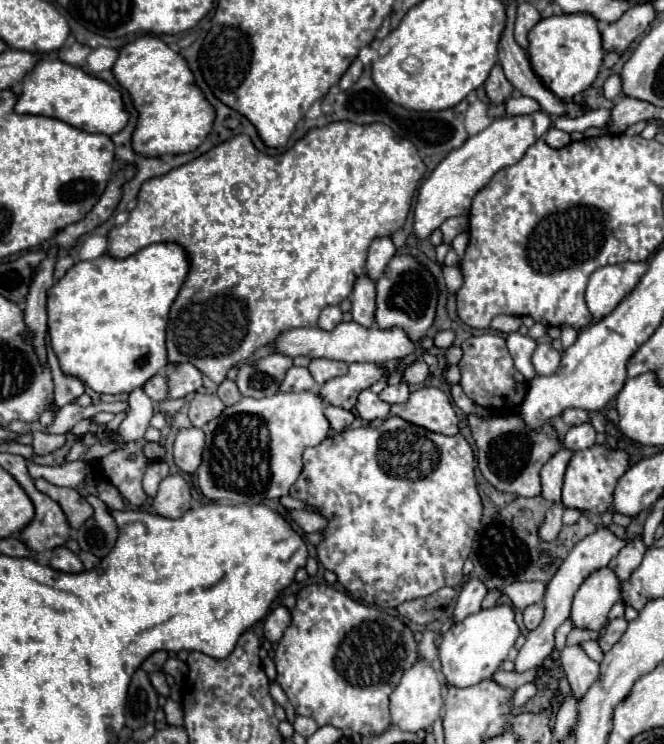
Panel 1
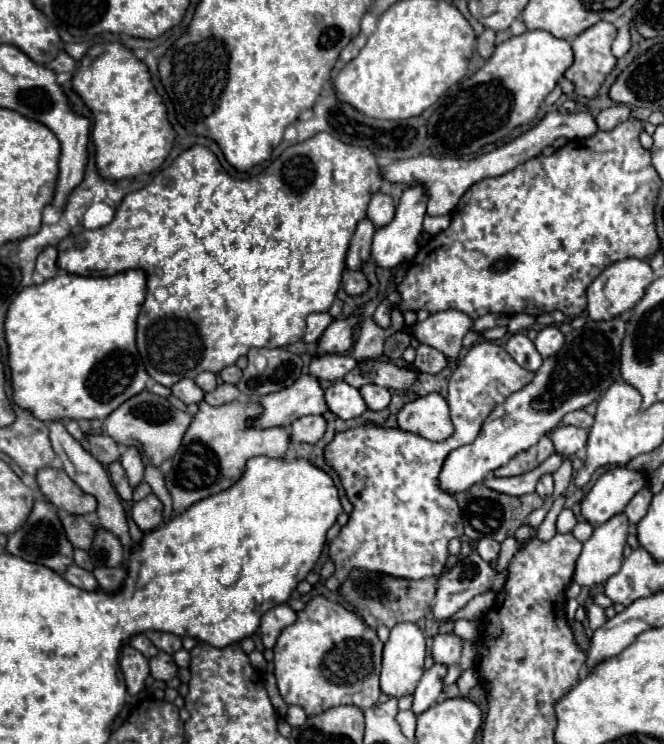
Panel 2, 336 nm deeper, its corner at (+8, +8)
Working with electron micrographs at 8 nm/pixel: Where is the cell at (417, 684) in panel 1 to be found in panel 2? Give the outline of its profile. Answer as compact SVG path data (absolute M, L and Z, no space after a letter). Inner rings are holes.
M400 622L390 630L390 640L384 644L384 660L382 660L382 674L380 674L380 688L390 698L402 698L416 690L416 684L424 672L424 658L426 658L426 636L424 632L412 622Z

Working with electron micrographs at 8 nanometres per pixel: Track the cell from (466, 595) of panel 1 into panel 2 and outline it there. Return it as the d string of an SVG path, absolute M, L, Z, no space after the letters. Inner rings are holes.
M454 632L438 634L434 638L434 644L432 644L434 662L446 664L446 666L458 664L460 662L460 654L462 654L462 646L464 646L464 640L460 636L456 636Z

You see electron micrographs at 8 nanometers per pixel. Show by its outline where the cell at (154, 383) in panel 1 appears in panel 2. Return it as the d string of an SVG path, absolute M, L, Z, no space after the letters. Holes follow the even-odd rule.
M184 378L184 380L178 380L176 384L172 384L172 394L176 396L176 398L180 398L184 404L196 404L196 402L200 402L202 398L204 398L204 392L194 384L194 380L190 380L190 378Z

